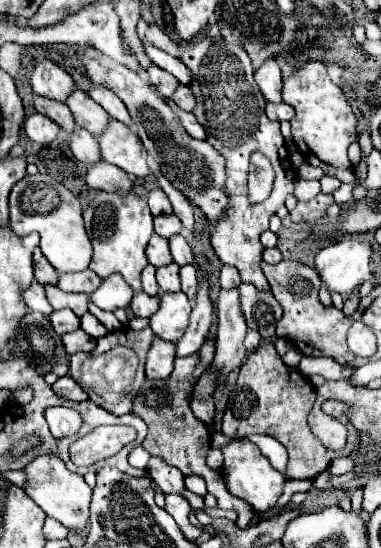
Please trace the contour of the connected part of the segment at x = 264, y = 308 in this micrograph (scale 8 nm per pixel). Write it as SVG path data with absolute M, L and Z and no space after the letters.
M242 283L238 291L240 291L242 311L248 327L258 329L260 335L266 339L274 337L276 323L282 317L282 307L274 299L274 295L270 291L258 291L250 283Z

